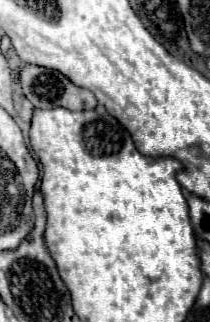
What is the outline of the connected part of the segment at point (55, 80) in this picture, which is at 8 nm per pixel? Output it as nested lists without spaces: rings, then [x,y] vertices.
[[[27,64],[21,70],[19,78],[21,78],[21,86],[23,86],[23,92],[25,92],[27,100],[35,108],[57,108],[57,106],[63,106],[67,110],[93,110],[97,106],[97,98],[93,96],[93,92],[75,86],[67,76],[63,76],[57,70],[49,70],[49,68],[43,68],[43,66]]]

